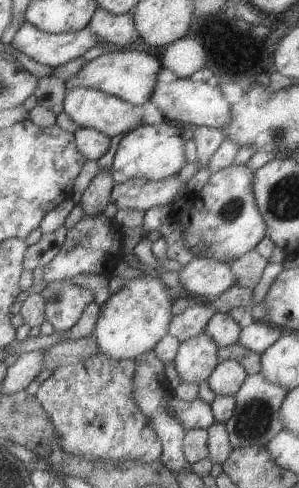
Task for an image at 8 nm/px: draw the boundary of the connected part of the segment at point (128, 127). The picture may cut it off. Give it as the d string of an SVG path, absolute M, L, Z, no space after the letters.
M74 87L65 91L64 111L78 127L93 128L110 138L122 136L143 124L144 106L133 105L111 94L86 87Z

